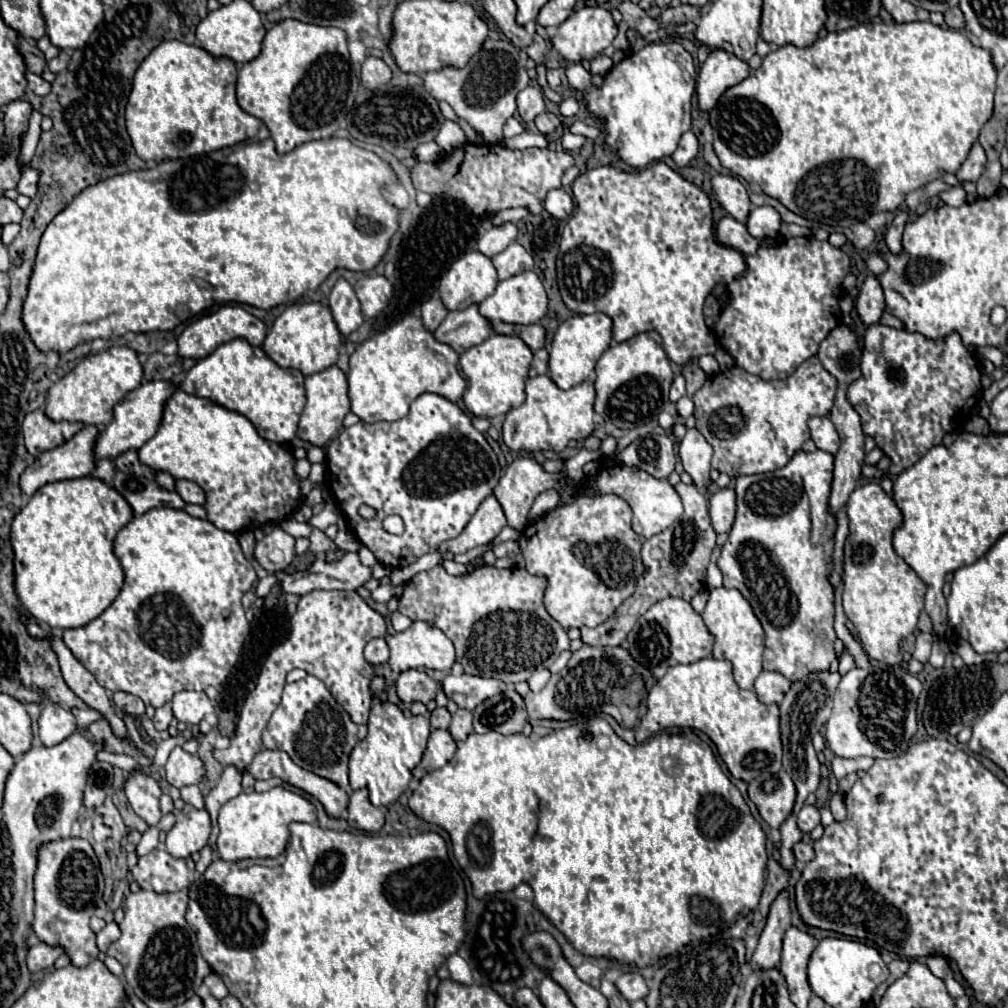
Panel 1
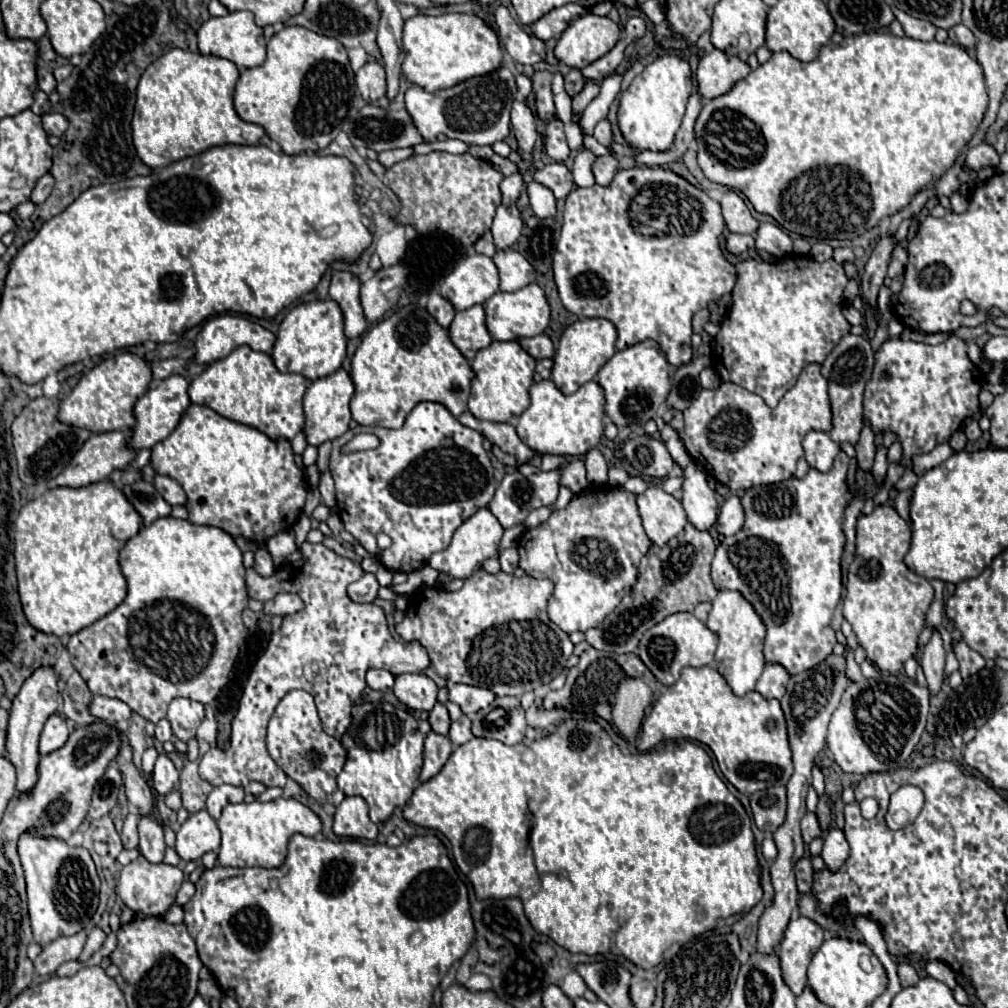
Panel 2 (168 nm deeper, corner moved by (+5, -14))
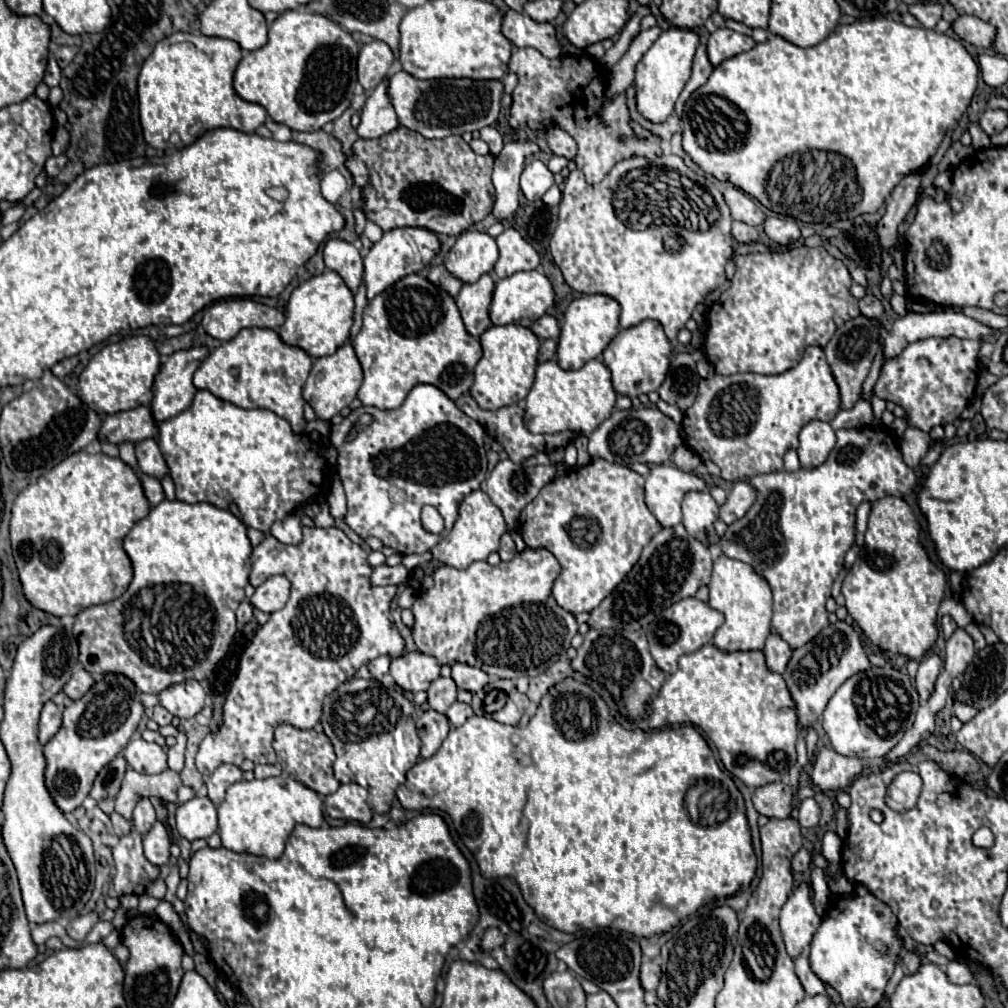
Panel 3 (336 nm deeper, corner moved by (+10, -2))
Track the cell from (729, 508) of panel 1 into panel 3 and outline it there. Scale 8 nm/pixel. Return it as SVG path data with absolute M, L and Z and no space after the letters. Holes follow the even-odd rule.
M736 481L728 495L726 505L720 507L720 519L726 525L738 521L740 517L746 515L746 511L752 507L754 501L756 501L756 489L748 481Z

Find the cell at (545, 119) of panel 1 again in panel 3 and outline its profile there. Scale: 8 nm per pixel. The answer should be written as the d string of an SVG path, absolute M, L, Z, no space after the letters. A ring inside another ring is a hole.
M552 127L546 133L546 139L548 139L548 145L550 145L554 155L560 155L560 157L566 157L566 159L574 159L576 157L578 145L566 131L562 131L558 127Z

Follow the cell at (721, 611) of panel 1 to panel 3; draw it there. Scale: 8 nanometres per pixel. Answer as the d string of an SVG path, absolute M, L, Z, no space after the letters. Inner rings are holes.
M720 555L714 561L712 581L710 581L710 607L726 615L724 625L714 635L714 645L722 651L748 651L762 649L766 635L770 635L772 619L772 591L766 579L754 571L748 563Z

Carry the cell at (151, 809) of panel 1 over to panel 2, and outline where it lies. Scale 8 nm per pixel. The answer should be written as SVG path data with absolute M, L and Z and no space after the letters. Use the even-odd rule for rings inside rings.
M141 815L139 819L139 837L141 837L141 853L151 863L161 863L165 855L165 841L163 841L163 827L155 821L153 815Z

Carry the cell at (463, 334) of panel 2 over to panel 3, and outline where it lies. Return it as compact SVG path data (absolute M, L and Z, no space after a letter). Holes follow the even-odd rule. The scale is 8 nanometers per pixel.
M486 273L476 283L466 283L456 297L464 325L476 339L492 325L488 311L494 293L494 279Z

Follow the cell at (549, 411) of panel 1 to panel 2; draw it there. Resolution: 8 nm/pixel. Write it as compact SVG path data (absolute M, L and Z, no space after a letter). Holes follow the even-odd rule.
M553 381L533 383L529 389L531 405L517 417L519 439L539 455L585 455L603 435L603 389L589 381L573 395L563 395Z

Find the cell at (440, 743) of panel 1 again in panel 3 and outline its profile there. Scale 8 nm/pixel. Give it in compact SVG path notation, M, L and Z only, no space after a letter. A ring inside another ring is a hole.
M434 709L424 711L418 721L418 735L422 739L422 757L430 757L436 753L436 749L440 747L440 743L444 741L444 737L450 731L450 723L448 717L444 713L438 713Z

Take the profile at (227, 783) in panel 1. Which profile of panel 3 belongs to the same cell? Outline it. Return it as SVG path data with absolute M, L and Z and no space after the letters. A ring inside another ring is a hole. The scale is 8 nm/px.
M222 765L218 767L206 781L206 789L208 789L208 797L214 805L220 805L224 801L226 789L242 779L242 769L236 765Z

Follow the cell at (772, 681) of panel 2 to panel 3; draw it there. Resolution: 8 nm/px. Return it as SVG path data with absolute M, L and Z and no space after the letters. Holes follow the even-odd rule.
M770 635L766 639L766 645L764 645L764 655L766 655L768 667L772 671L782 673L786 669L786 663L790 661L792 649L790 649L790 645L780 635Z

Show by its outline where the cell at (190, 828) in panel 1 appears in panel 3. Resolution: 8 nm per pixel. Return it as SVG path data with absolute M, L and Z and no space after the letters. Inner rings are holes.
M194 797L188 803L182 803L176 811L178 833L188 841L208 839L218 829L216 807L208 797Z

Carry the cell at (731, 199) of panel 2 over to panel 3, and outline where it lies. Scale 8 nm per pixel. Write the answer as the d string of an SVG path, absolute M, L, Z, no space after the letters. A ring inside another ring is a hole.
M728 187L724 191L724 199L732 211L732 219L744 221L752 227L762 227L766 215L758 209L758 205L744 191L740 191L736 187Z

